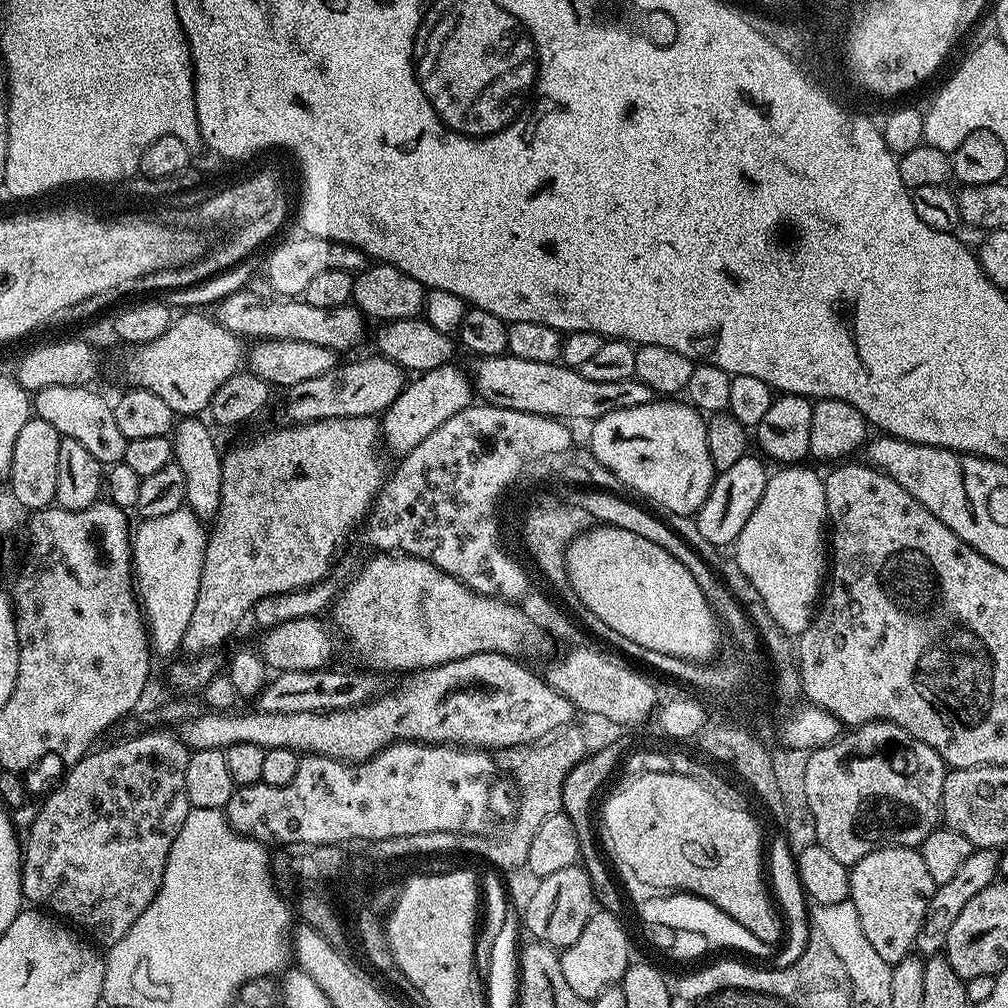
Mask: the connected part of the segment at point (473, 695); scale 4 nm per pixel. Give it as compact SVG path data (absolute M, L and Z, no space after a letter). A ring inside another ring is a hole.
M479 652L478 654L470 654L466 658L458 658L454 662L446 662L439 664L433 668L423 668L421 672L415 672L411 675L412 680L408 680L401 686L397 692L392 690L385 691L375 699L369 700L368 703L358 705L356 708L339 709L337 712L316 712L316 713L296 713L296 714L280 714L266 713L259 710L252 710L248 714L234 714L208 712L200 718L186 721L179 725L178 735L189 749L192 750L223 750L230 746L238 746L238 742L251 742L253 746L262 746L265 750L269 748L289 748L298 754L311 754L314 756L329 756L335 760L343 760L345 762L363 762L388 748L391 744L401 740L415 740L418 744L455 744L465 748L478 748L481 750L503 750L505 748L518 748L522 744L533 744L536 740L542 739L543 736L551 736L553 732L559 732L562 728L567 728L573 723L572 714L574 715L574 707L566 697L563 696L554 686L547 683L543 675L531 672L524 664L519 664L516 656L507 656L501 652Z

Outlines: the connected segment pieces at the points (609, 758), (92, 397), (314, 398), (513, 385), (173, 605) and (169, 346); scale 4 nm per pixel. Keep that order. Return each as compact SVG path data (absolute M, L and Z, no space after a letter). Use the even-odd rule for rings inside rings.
M620 740L606 745L605 748L598 749L597 752L595 750L589 751L583 760L579 760L572 767L570 774L566 774L566 782L562 782L562 810L566 814L566 818L570 818L570 822L574 822L574 831L578 834L578 846L580 847L579 863L590 878L592 891L599 907L603 911L614 913L621 911L621 889L618 887L617 881L614 879L606 860L606 865L604 865L604 860L600 857L601 849L598 847L598 836L597 833L596 836L592 833L592 803L595 802L596 795L600 792L600 787L611 778L612 771L615 768L617 771L621 767L625 756L626 749L624 750L624 744ZM596 844L598 849L596 849ZM616 886L618 889L616 889Z
M46 386L42 391L35 393L34 412L39 419L50 422L54 430L58 430L61 438L80 443L98 462L105 466L119 464L126 454L128 439L118 427L112 409L113 401L99 396L95 387L85 386Z
M371 355L365 360L356 360L353 364L337 363L334 370L326 370L326 374L318 374L318 378L298 382L298 386L287 389L284 416L288 420L285 421L289 425L309 424L330 418L379 417L387 412L406 387L406 373L383 356Z
M482 356L470 368L470 379L475 395L483 403L497 404L499 408L522 410L539 416L553 416L555 420L573 422L572 420L588 420L594 422L614 410L630 410L630 406L646 406L652 403L654 393L646 382L638 379L623 380L622 382L590 382L579 370L566 368L563 363L547 364L546 362L526 362L526 358L517 356Z
M187 506L174 510L174 514L166 514L162 518L149 520L141 519L139 523L140 525L136 524L131 533L135 595L143 609L151 647L157 653L158 651L175 653L182 642L182 634L186 634L190 614L194 614L194 602L198 602L198 586L202 582L202 566L204 565L206 528Z
M200 312L177 315L160 338L133 351L136 353L128 360L128 376L135 387L158 394L177 417L196 418L207 409L218 386L241 371L240 363L246 360L244 344L241 337L226 330L211 315L203 316Z

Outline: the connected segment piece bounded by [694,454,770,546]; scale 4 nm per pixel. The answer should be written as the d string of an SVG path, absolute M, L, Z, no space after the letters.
M755 455L743 456L735 466L730 466L730 470L719 473L713 479L706 502L702 502L699 512L694 516L699 539L704 539L708 544L735 545L736 539L742 534L742 526L750 522L750 514L754 514L754 506L758 506L770 475L769 469L764 469L765 461Z

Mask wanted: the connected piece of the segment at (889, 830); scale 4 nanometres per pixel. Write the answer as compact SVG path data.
M889 720L858 724L833 744L809 751L808 756L804 787L816 811L820 844L838 862L851 866L879 848L919 849L921 842L941 823L942 786L949 769L938 750L926 746L926 742L914 738L902 726Z

